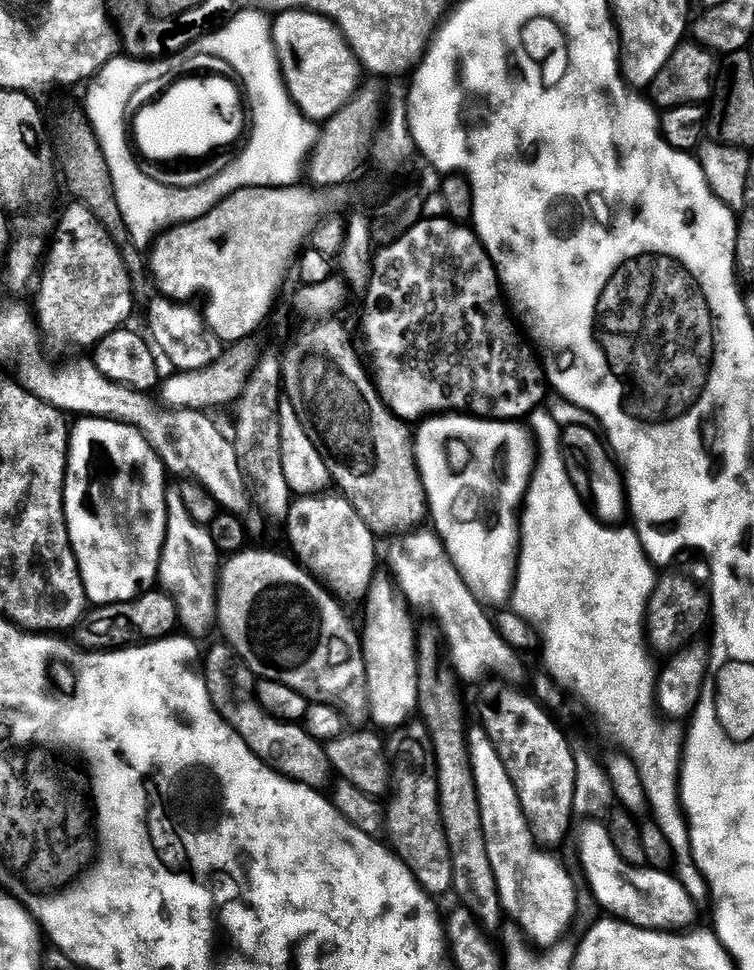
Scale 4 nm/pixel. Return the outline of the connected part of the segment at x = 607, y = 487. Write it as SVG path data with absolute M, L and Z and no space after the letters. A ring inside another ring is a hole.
M572 424L561 431L560 445L564 461L577 490L587 494L590 500L592 495L595 513L605 521L620 522L626 516L626 480L601 433L595 427L592 428L584 424Z

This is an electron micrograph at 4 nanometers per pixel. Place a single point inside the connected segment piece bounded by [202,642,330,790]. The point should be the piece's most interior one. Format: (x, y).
(287, 747)

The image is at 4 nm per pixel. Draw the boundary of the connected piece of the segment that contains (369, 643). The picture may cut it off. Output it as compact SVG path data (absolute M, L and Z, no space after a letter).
M388 578L380 579L373 579L366 597L368 608L372 611L372 626L367 636L365 634L363 643L368 679L368 711L377 729L400 730L417 715L420 707L422 664L416 646L418 634L412 630L413 613L395 583Z

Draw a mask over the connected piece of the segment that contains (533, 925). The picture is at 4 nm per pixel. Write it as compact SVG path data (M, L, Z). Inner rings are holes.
M469 727L466 732L468 754L472 759L472 773L482 810L486 850L490 850L490 866L494 866L500 900L504 903L505 913L516 919L517 926L538 947L544 948L540 950L555 949L576 920L576 884L564 869L563 862L538 843L498 750L492 745L485 728L475 727Z

